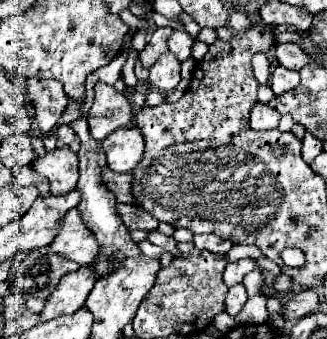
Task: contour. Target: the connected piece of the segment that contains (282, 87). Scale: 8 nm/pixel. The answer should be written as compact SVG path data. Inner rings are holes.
M277 66L275 72L273 72L271 78L269 78L269 86L273 88L273 92L275 92L277 96L283 94L283 92L287 92L287 90L293 90L293 88L297 86L297 82L299 82L297 72L285 70L283 66Z

